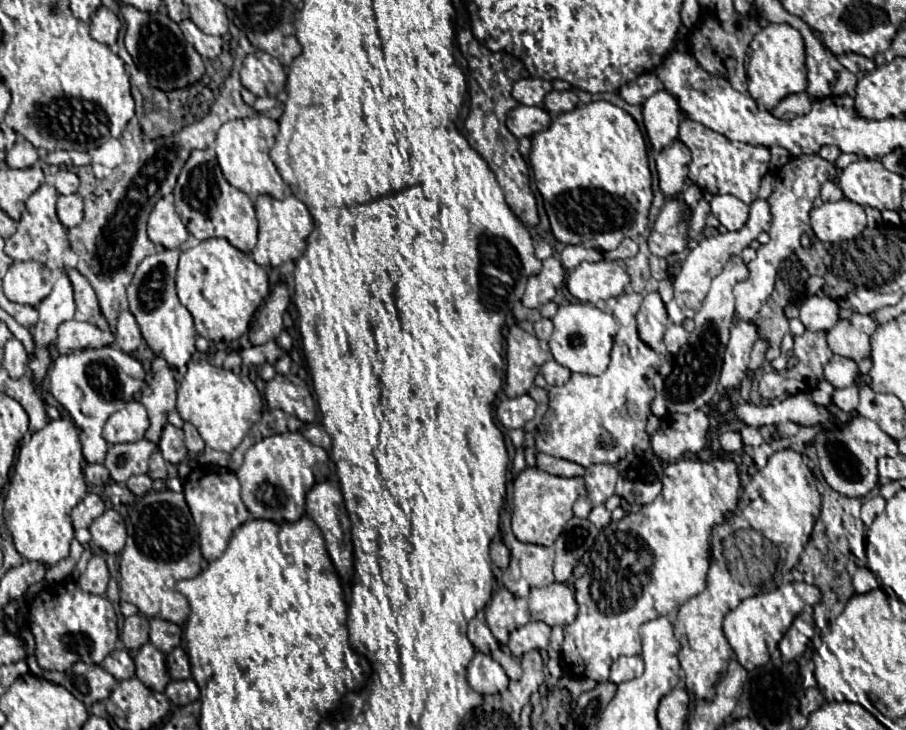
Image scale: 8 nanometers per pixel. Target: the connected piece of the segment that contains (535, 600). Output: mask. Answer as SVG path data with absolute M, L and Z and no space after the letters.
M551 583L543 589L531 589L529 611L535 621L543 621L549 627L565 627L577 617L575 593L567 583Z

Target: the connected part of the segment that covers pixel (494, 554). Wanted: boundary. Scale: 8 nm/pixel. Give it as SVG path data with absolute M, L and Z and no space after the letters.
M495 537L491 541L491 561L499 567L499 569L507 569L509 567L509 549L505 547L505 543L501 541L501 537Z

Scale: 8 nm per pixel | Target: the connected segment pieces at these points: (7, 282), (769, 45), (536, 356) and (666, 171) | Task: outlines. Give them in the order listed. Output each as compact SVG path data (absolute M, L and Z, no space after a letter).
M35 261L13 263L3 277L5 297L21 305L37 307L51 293L51 287L53 287L51 269Z
M769 23L767 27L763 27L749 45L747 79L751 97L757 101L759 109L765 111L771 111L783 97L805 91L807 67L805 67L805 43L801 33L787 23Z
M519 325L509 329L507 335L507 397L525 395L535 381L541 365L547 361L545 353L539 347L539 339L529 335Z
M677 137L671 147L665 147L657 153L657 173L659 173L659 185L665 197L673 197L681 193L683 183L687 179L687 167L691 161L691 151L683 147L683 141Z

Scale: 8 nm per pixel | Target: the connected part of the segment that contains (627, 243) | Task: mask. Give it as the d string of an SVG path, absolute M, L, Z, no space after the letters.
M625 239L617 249L613 249L613 251L609 251L609 253L605 253L605 259L609 259L609 261L615 261L615 259L625 261L625 259L633 257L633 255L635 255L635 251L637 251L637 243L633 243L631 239Z

